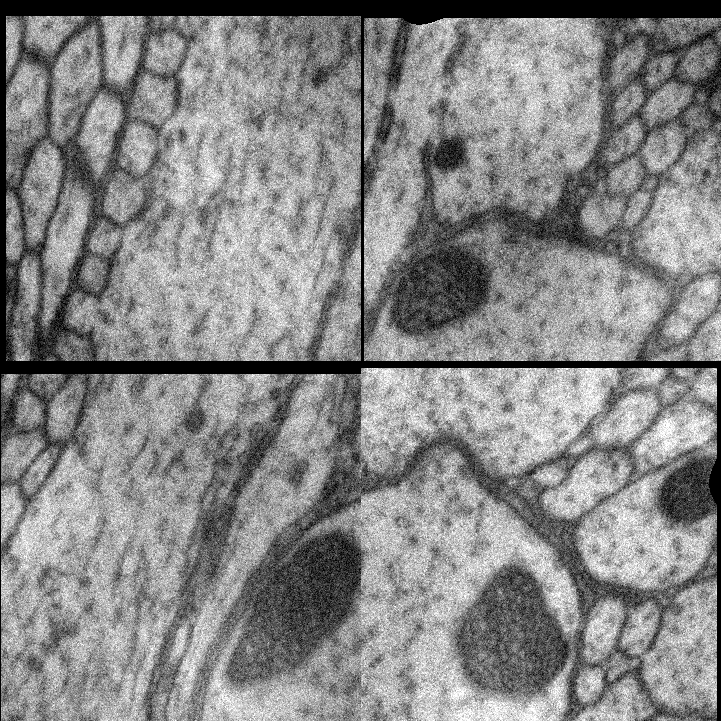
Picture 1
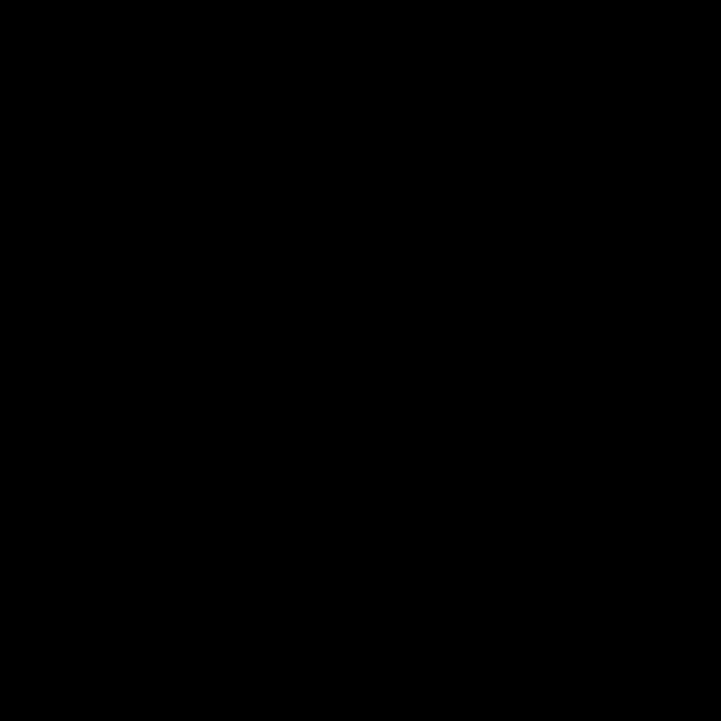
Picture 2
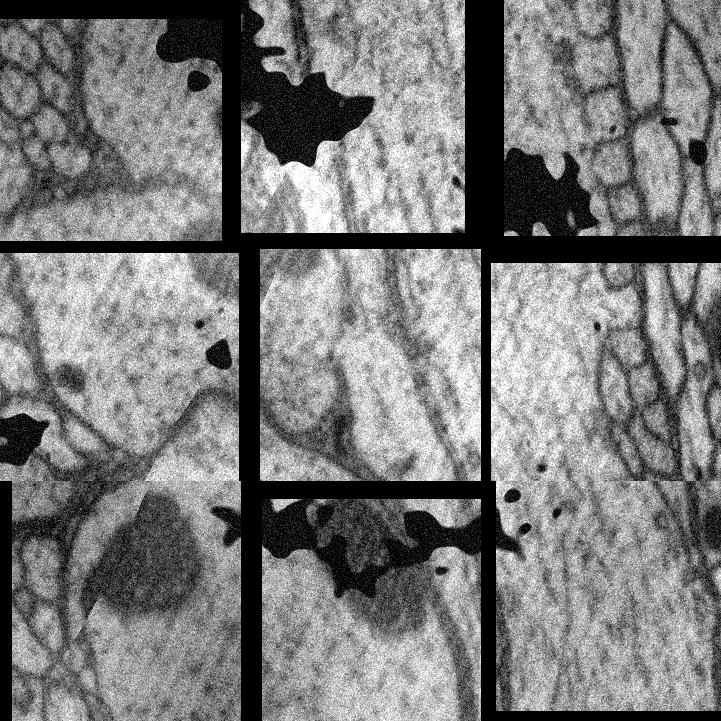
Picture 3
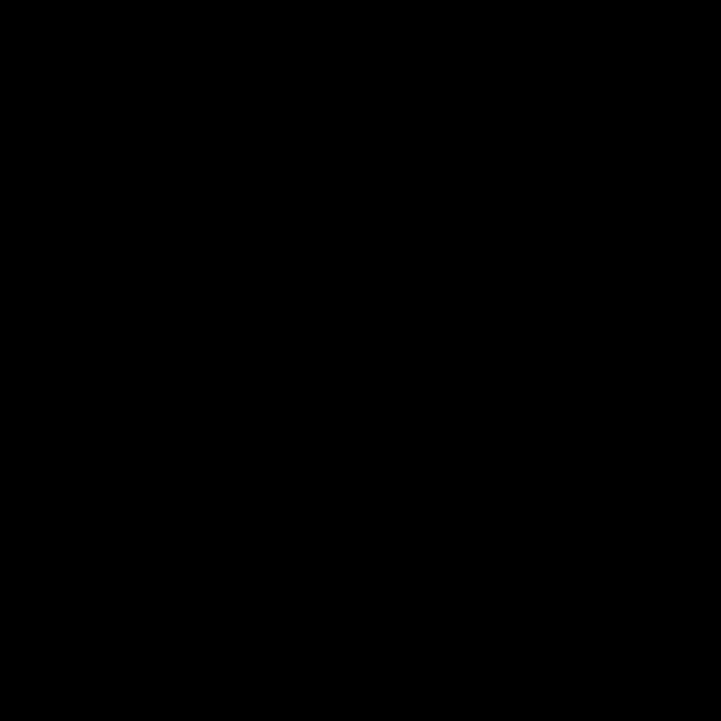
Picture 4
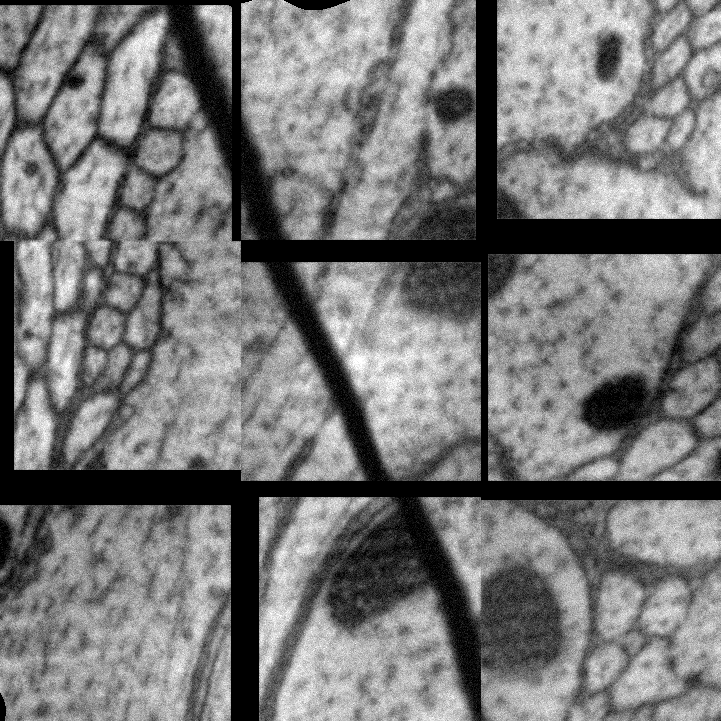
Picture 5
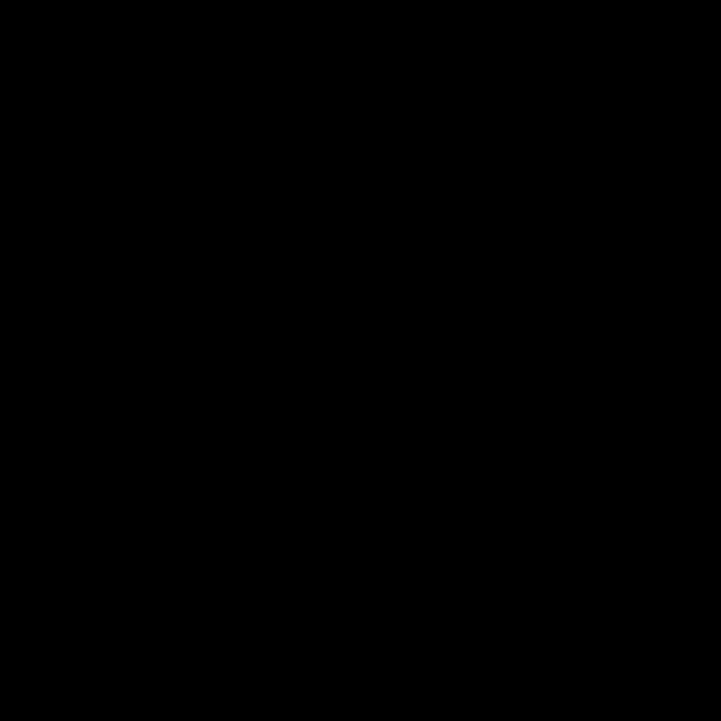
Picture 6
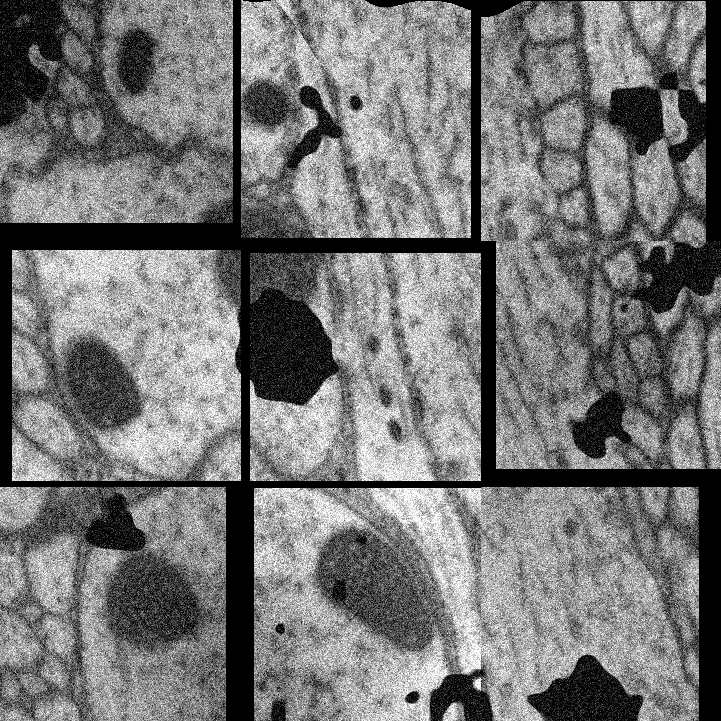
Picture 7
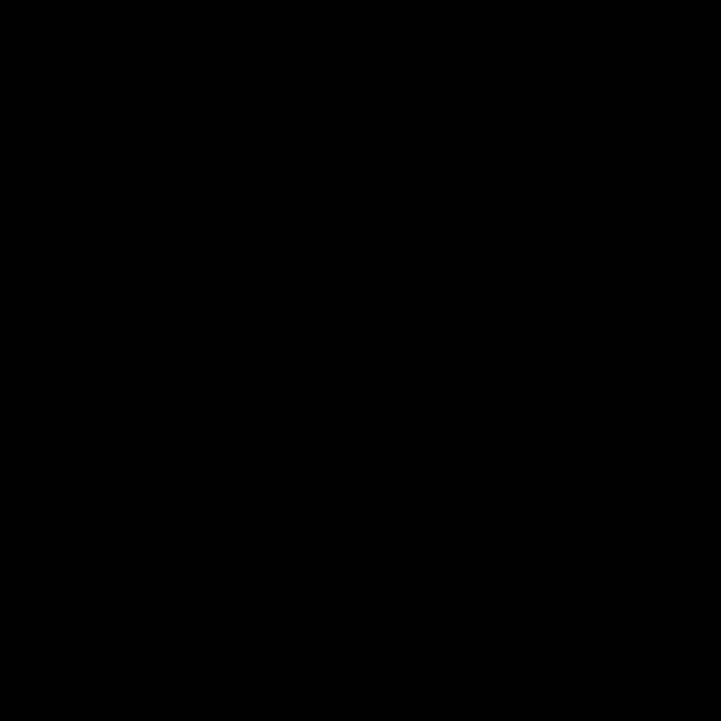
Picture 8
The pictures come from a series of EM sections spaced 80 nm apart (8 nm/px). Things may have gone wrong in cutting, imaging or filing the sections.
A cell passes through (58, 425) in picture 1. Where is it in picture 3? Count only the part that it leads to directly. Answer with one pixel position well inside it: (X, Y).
(615, 390)

